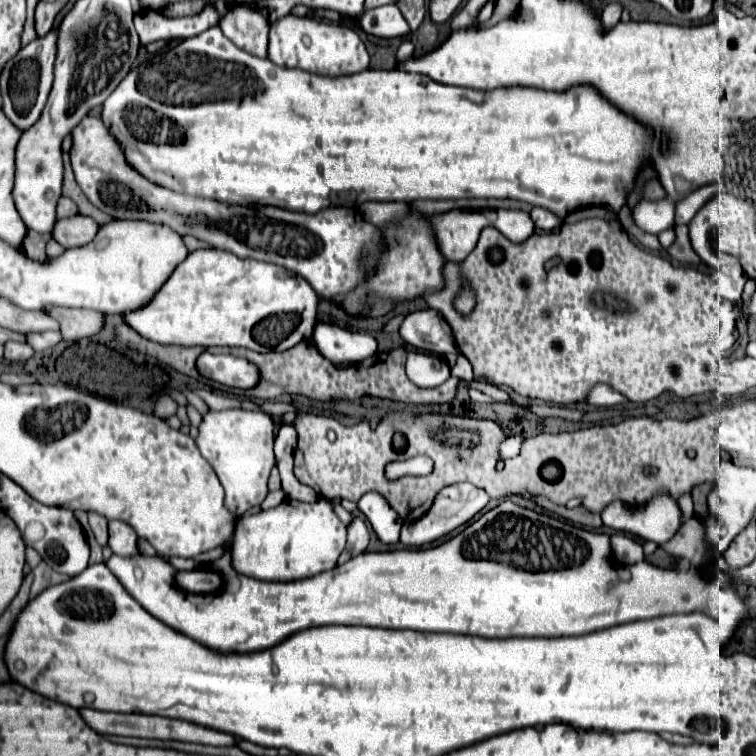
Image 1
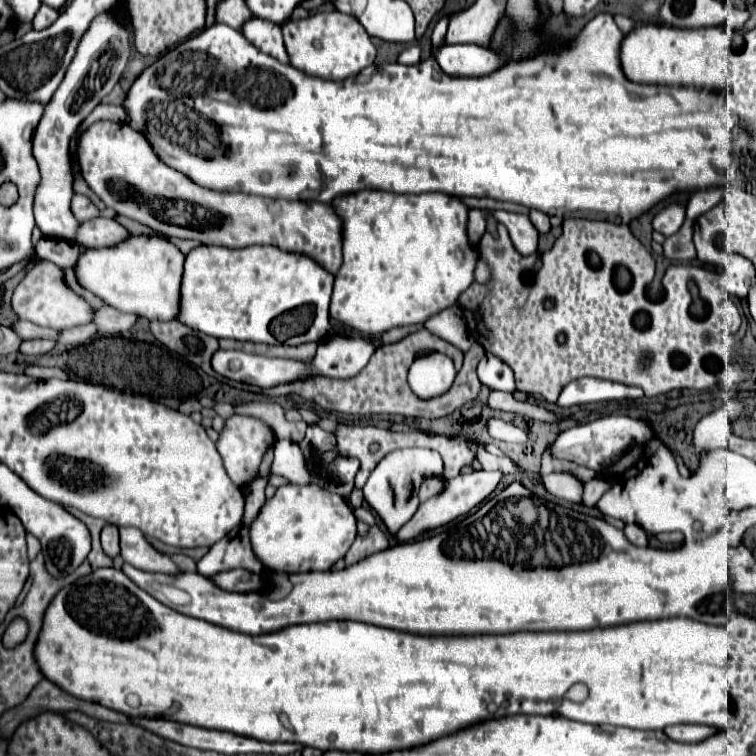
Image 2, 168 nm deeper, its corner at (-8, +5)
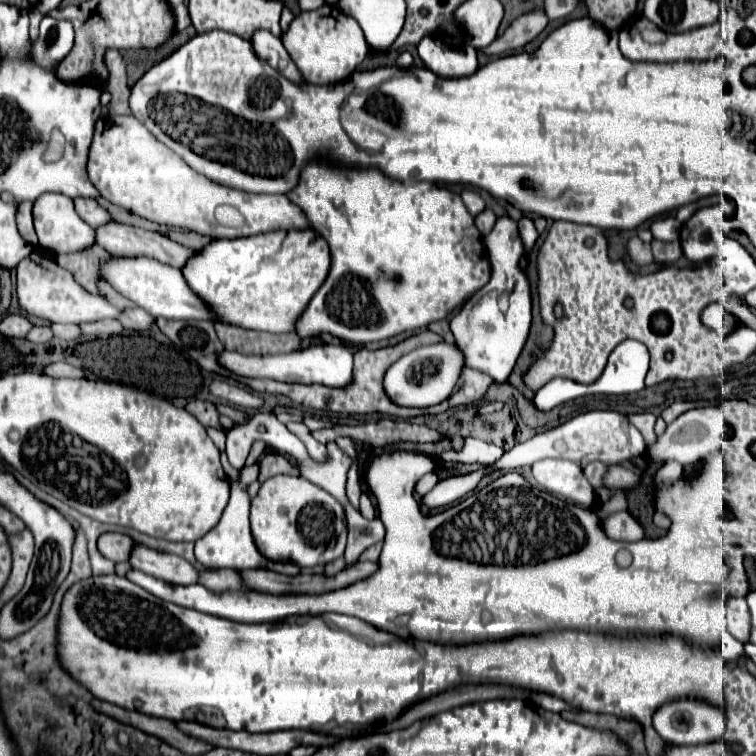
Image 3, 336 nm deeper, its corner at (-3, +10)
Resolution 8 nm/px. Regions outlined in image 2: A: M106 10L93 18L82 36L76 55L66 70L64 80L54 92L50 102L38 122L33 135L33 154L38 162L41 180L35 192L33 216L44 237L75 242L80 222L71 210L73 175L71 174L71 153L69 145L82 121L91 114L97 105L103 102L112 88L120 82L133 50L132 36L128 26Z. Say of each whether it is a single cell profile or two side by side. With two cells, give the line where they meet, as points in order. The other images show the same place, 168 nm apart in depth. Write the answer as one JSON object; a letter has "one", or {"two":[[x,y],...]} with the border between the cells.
{"A":"one"}

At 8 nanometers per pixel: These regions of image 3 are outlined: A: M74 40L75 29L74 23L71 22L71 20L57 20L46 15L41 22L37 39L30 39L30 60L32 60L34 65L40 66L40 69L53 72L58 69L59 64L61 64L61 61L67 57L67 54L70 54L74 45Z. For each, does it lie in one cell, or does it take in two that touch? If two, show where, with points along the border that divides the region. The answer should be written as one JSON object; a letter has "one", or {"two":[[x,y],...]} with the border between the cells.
{"A":"one"}

